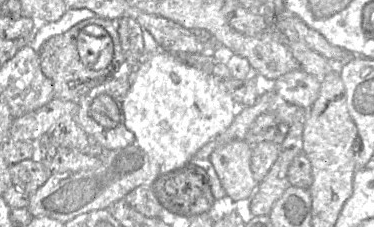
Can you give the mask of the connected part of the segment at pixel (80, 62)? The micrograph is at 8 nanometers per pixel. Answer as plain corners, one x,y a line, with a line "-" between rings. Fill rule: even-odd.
101,17
84,20
65,33
51,37
43,43
38,56
43,74
52,82
54,97
64,101
78,101
95,86
125,71
125,58
116,21

